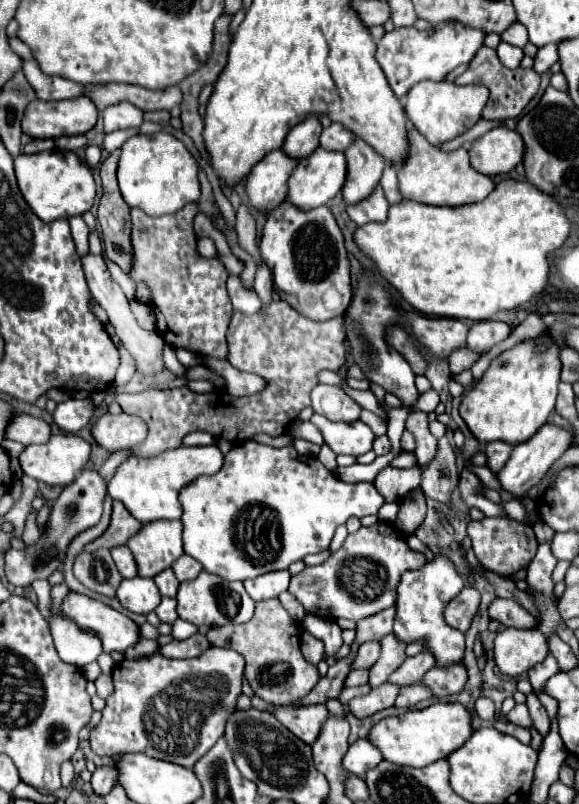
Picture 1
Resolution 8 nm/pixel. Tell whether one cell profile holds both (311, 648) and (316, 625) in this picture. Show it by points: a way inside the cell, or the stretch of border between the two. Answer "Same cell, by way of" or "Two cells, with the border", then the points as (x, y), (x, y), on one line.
Two cells, with the border (306, 633), (315, 636), (317, 639), (320, 639), (324, 643), (324, 659)

